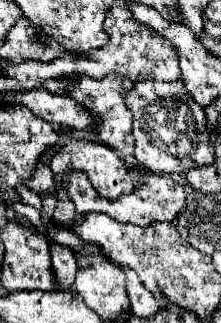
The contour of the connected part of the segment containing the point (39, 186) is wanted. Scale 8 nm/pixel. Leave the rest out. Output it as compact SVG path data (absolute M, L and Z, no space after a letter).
M39 162L35 166L35 172L33 172L33 178L25 178L25 182L19 182L21 186L27 186L29 190L37 192L41 198L49 192L49 194L57 194L57 186L55 186L55 178L53 178L53 172L47 164Z

